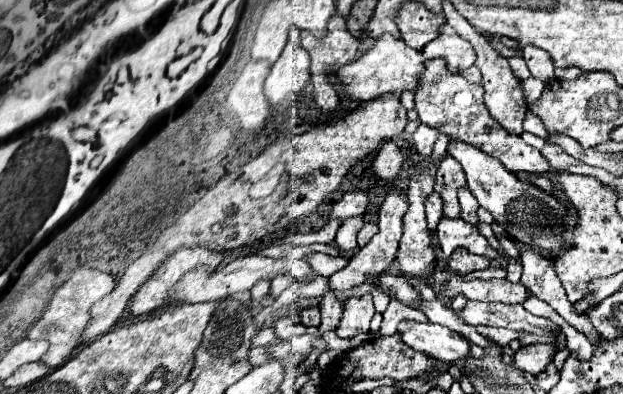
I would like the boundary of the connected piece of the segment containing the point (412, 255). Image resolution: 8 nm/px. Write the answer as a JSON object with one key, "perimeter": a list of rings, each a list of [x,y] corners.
{"perimeter":[[[417,175],[409,181],[409,211],[403,217],[403,237],[397,251],[405,275],[427,277],[435,263],[431,233],[425,221],[425,199],[433,191],[433,177]]]}

